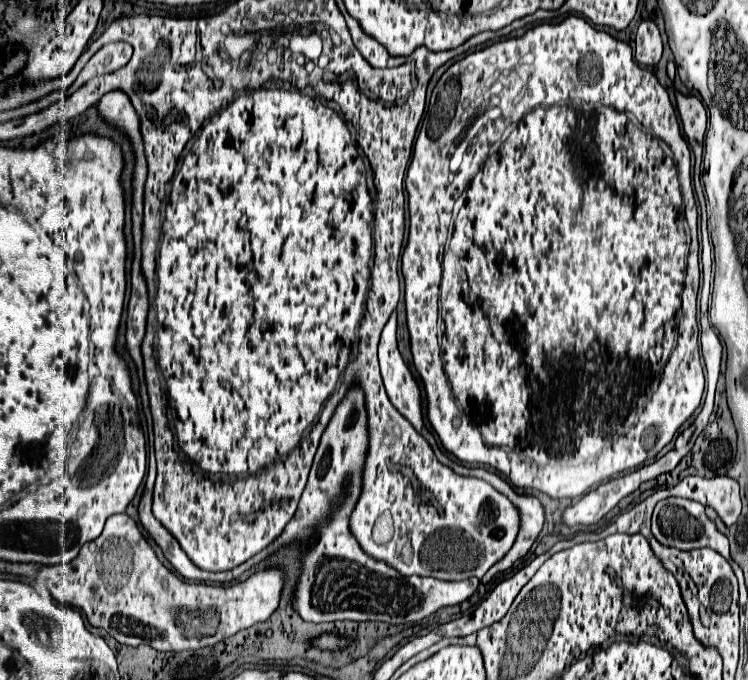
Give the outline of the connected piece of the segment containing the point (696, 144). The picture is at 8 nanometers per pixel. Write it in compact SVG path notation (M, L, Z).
M675 92L677 98L677 110L681 116L683 132L687 136L687 142L691 146L694 156L703 156L703 138L707 128L707 112L705 106L697 96L685 96L681 92Z

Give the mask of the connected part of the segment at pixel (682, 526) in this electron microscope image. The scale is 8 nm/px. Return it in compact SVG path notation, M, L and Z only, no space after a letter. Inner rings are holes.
M687 498L659 500L652 513L651 531L663 546L671 546L671 548L679 548L679 550L693 550L693 548L709 546L715 552L719 552L725 560L729 560L727 538L721 532L717 532L715 524L705 516L705 508L693 500L687 500ZM662 532L683 532L683 536L665 536Z

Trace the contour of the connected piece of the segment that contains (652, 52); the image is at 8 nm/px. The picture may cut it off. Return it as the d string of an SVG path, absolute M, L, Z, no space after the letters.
M643 20L635 34L635 60L641 66L655 66L661 59L663 44L655 22Z

